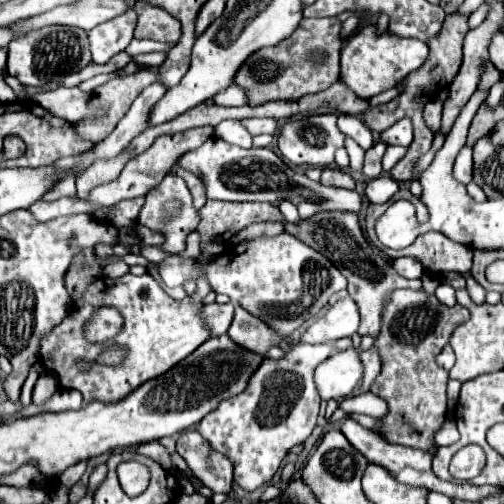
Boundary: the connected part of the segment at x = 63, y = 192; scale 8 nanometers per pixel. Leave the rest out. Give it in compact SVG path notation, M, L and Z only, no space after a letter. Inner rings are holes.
M74 178L62 180L62 182L54 188L54 192L48 192L48 194L46 194L46 200L56 200L56 198L62 198L62 196L68 196L68 198L74 198L74 196L76 196Z

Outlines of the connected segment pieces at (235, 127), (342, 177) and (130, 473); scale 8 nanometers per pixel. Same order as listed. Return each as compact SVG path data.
M230 120L230 124L224 122L222 126L226 126L226 128L216 128L216 132L214 132L218 138L222 138L230 144L236 144L240 148L252 148L252 136L246 132L246 128L238 120Z
M322 168L320 180L322 180L322 184L330 184L330 186L346 190L354 190L356 188L354 178L350 174L346 174L346 172L336 168Z
M122 462L118 466L118 478L128 496L138 496L146 490L146 466L138 462Z

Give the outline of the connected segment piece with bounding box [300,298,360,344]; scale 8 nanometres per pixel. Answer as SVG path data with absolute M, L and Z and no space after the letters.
M344 298L330 306L330 310L302 334L300 342L306 344L324 344L326 340L334 342L344 336L356 334L358 324L360 324L358 306L354 304L352 298Z

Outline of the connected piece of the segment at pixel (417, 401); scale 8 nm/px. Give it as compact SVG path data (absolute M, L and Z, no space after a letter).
M394 290L382 310L382 328L374 340L374 348L380 352L382 370L376 376L370 392L386 400L388 414L380 418L380 426L374 428L388 444L402 444L436 454L436 432L444 424L446 416L446 384L448 372L434 362L434 356L448 344L450 334L468 320L468 310L460 304L446 308L438 304L434 296L426 296L424 290Z

